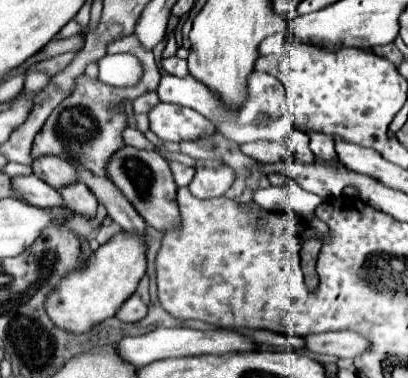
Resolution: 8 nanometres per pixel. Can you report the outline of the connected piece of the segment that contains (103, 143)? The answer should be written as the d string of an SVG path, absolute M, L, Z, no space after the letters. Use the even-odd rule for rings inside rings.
M134 34L110 42L106 46L106 52L126 52L126 54L136 56L142 64L142 78L138 80L138 84L130 86L130 88L112 88L112 86L102 84L100 80L92 80L88 76L78 76L70 96L58 104L58 108L48 116L42 130L36 134L34 144L32 144L34 158L42 156L42 154L56 154L62 158L72 156L84 168L88 168L92 174L106 176L104 168L106 168L110 156L124 146L122 130L126 128L126 116L124 116L124 108L122 108L124 102L122 100L124 98L136 100L144 92L156 90L158 82L160 82L160 72L156 68L152 52L144 50ZM110 106L114 106L118 110L108 110Z

